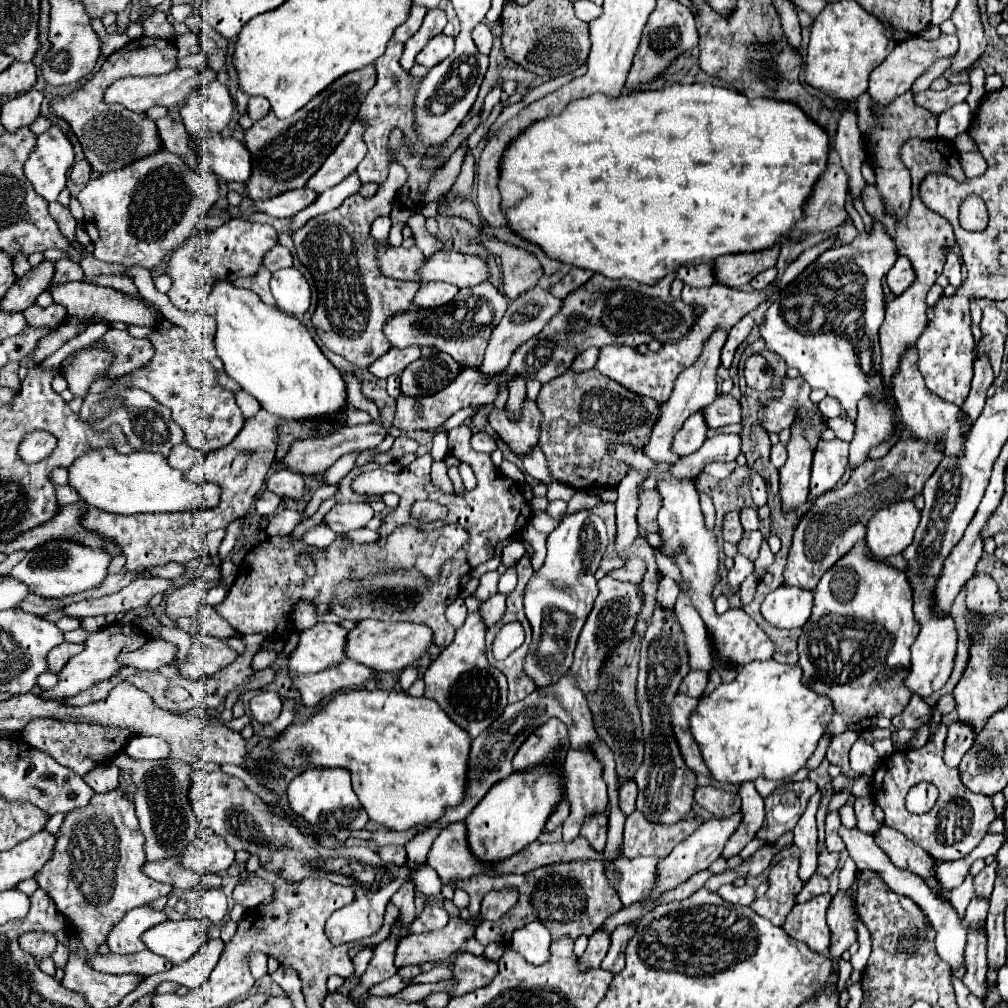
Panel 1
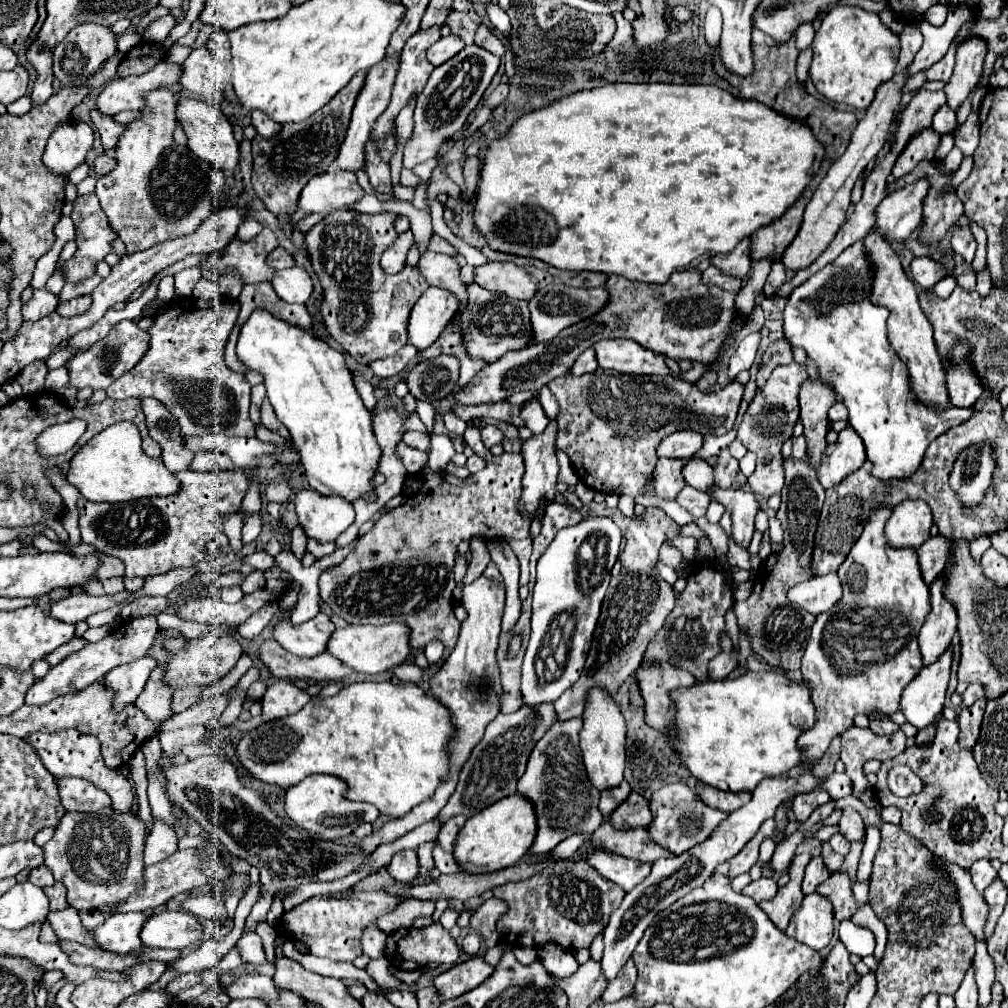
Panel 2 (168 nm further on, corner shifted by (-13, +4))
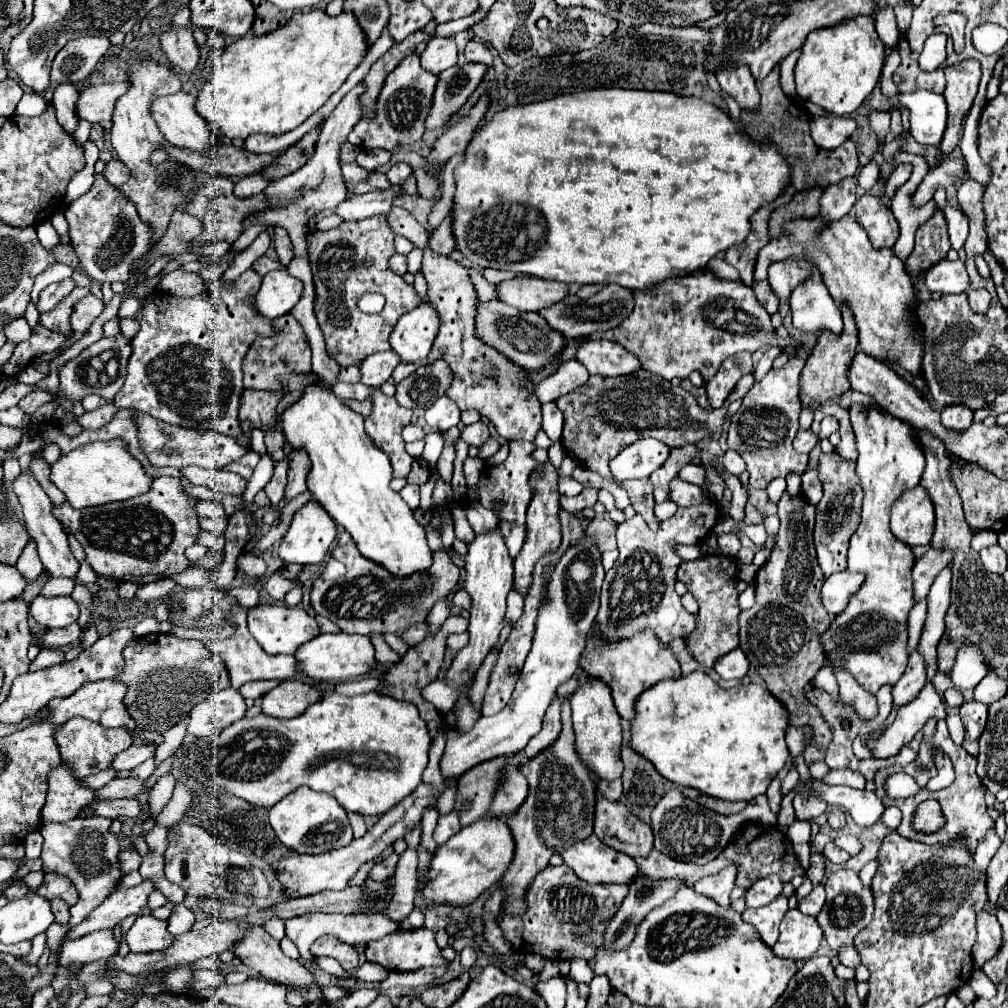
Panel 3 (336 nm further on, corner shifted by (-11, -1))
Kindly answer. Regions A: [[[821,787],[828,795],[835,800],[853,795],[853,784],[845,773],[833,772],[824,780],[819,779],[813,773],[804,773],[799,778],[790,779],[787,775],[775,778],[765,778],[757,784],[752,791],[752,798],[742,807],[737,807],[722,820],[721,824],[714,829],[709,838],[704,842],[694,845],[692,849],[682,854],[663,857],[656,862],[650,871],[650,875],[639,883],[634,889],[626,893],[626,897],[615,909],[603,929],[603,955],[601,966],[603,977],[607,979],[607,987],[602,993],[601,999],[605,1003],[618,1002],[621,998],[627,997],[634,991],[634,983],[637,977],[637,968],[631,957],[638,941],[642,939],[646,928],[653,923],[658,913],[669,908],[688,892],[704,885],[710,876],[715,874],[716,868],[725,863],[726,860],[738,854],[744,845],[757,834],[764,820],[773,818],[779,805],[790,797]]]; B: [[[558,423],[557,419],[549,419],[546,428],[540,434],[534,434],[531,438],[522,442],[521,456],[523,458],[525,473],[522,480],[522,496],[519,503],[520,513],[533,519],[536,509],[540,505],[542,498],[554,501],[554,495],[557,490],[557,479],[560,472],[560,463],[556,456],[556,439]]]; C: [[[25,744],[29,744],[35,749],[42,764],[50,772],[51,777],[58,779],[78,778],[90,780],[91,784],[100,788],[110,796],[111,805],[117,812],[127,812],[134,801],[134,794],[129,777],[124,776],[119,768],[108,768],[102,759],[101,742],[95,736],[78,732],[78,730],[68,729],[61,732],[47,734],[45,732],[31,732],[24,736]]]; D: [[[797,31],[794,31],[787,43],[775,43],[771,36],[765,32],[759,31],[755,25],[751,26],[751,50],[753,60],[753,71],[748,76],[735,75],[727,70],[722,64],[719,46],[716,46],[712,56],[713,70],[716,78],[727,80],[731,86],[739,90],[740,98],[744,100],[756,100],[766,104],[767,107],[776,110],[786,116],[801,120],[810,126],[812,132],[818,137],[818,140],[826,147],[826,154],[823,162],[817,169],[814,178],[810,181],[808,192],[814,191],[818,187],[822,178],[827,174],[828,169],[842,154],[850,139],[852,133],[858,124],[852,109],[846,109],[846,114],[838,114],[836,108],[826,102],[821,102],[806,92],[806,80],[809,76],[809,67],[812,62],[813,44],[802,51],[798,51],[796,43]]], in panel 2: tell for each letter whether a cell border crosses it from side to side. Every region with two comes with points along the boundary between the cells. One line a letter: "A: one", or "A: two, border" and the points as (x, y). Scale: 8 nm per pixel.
A: two, border (631, 957), (618, 970), (608, 982)
B: one
C: one
D: two, border (800, 51), (795, 62), (795, 74), (804, 84)

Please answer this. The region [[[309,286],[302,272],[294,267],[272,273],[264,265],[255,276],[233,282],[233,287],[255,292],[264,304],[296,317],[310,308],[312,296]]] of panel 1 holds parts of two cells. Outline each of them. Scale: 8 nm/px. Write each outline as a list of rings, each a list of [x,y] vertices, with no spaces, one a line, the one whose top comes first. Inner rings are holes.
[[[262,265],[258,274],[252,277],[235,280],[233,282],[233,287],[245,288],[246,290],[255,292],[264,304],[270,307],[276,307],[276,300],[270,291],[271,275],[272,272],[269,272],[269,270]]]
[[[294,267],[273,272],[270,279],[270,291],[276,300],[276,308],[300,317],[310,308],[311,290],[302,272]]]

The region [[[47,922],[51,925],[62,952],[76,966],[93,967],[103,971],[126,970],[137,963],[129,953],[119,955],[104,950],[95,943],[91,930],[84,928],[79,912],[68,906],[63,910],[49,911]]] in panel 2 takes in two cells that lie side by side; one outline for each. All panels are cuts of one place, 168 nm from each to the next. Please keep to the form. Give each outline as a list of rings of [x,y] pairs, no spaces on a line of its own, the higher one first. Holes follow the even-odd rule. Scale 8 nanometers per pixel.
[[[68,906],[63,910],[49,911],[47,922],[60,940],[71,940],[84,946],[99,948],[91,935],[91,930],[84,928],[79,912],[75,908]]]
[[[58,940],[62,952],[67,954],[70,962],[76,966],[93,967],[103,971],[117,971],[126,970],[137,963],[137,959],[129,956],[129,953],[119,955],[114,952],[104,950],[103,948],[95,948],[84,946],[78,942],[71,940]]]

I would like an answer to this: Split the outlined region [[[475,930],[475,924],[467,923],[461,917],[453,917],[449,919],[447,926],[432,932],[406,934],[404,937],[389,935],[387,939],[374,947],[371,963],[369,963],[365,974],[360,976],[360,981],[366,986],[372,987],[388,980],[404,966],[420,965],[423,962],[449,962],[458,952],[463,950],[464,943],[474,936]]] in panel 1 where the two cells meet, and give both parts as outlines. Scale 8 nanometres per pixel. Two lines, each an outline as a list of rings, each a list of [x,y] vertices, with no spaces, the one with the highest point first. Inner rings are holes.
[[[453,917],[441,929],[406,934],[401,937],[394,952],[395,966],[401,969],[423,962],[449,962],[463,950],[464,943],[474,936],[475,930],[475,924],[467,923],[461,917]]]
[[[389,935],[387,939],[374,947],[371,963],[369,963],[365,974],[360,976],[361,983],[372,987],[398,973],[398,969],[394,963],[394,952],[397,949],[397,945],[399,945],[401,937]]]

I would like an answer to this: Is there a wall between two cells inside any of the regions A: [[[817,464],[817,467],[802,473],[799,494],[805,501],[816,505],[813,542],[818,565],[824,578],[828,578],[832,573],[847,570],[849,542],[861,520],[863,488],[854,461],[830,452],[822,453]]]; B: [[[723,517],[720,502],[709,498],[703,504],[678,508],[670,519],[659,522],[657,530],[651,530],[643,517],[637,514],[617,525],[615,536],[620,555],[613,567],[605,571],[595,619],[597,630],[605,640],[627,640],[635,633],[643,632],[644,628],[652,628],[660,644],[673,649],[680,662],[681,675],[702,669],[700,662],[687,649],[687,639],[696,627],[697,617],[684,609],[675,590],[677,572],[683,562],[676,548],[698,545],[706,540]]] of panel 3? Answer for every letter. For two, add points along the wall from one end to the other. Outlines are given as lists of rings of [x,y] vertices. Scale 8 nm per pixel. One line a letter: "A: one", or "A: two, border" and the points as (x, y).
A: two, border (817, 467), (817, 476), (821, 484), (822, 494), (816, 505)
B: one

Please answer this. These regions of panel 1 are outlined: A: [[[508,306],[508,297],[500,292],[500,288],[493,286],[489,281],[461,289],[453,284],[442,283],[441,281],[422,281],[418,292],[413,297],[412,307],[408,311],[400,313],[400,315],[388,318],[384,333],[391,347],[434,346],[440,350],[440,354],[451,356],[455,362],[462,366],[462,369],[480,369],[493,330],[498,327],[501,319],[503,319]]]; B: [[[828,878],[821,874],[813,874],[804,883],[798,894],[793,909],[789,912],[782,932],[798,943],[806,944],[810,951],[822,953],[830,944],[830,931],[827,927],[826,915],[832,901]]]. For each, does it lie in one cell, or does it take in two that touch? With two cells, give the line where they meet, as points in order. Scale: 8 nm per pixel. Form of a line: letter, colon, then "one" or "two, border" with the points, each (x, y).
A: two, border (459, 288), (453, 297), (443, 305), (426, 309), (411, 308)
B: two, border (827, 893), (819, 893), (806, 900), (797, 902)

